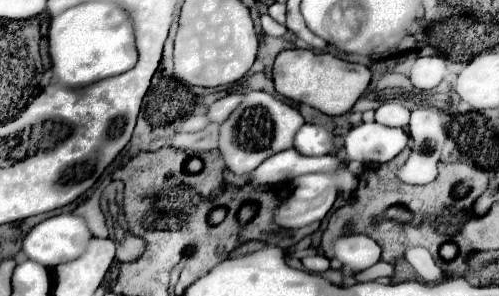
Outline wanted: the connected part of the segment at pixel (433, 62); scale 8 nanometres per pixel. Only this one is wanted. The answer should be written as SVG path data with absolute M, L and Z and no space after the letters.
M435 55L435 57L419 57L411 69L411 85L417 89L433 89L441 83L445 75L445 59Z

